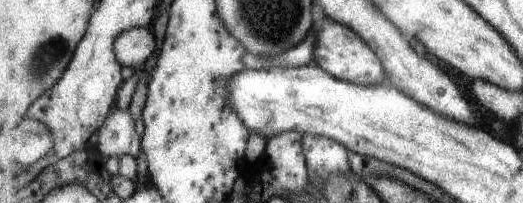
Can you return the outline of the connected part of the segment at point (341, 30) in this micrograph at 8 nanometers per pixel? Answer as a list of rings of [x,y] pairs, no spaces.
[[[324,16],[323,25],[315,32],[317,41],[314,48],[314,61],[324,70],[359,85],[379,85],[389,82],[383,59],[357,30],[332,17]]]

